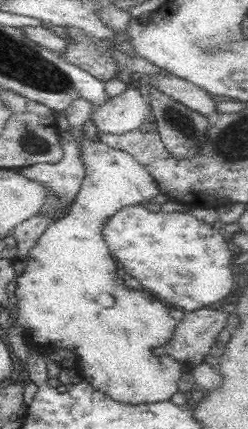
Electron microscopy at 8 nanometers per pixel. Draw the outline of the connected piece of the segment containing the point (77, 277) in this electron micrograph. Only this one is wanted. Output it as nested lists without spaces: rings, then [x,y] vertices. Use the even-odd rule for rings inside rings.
[[[65,112],[55,115],[59,131],[67,133],[80,146],[80,160],[84,164],[84,179],[80,191],[75,197],[71,212],[63,219],[56,220],[44,229],[36,245],[21,259],[23,271],[16,273],[18,317],[17,323],[22,326],[23,336],[38,343],[44,349],[64,349],[75,353],[76,367],[86,380],[98,392],[108,398],[130,405],[155,404],[168,401],[178,393],[178,381],[185,370],[180,363],[158,353],[158,348],[171,339],[176,327],[176,320],[168,314],[166,304],[144,290],[133,290],[123,283],[117,275],[118,263],[112,258],[108,244],[100,234],[102,223],[112,217],[118,209],[126,205],[143,204],[156,197],[160,188],[148,170],[134,159],[133,155],[120,149],[111,148],[97,139],[86,137],[83,128],[72,126]],[[100,293],[113,293],[116,301],[113,307],[104,307],[98,301]]]

